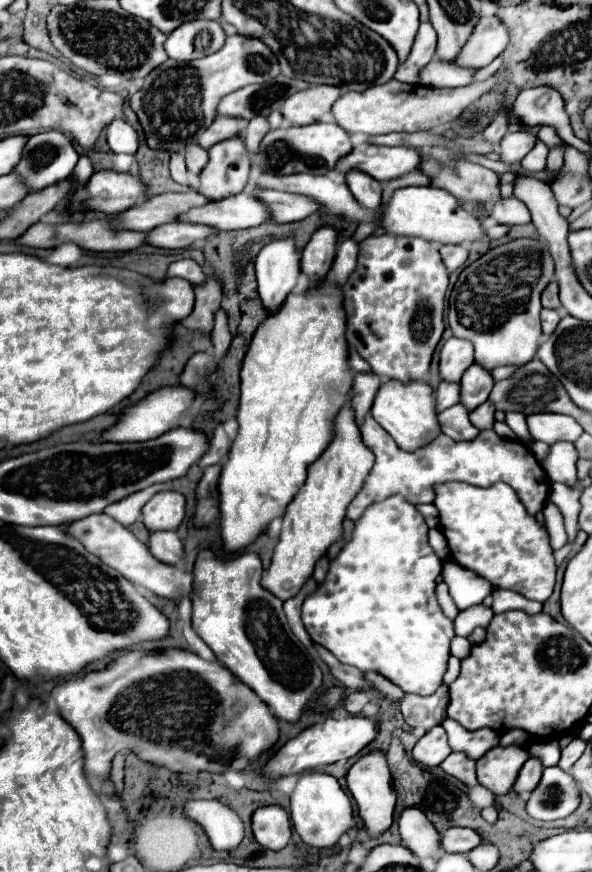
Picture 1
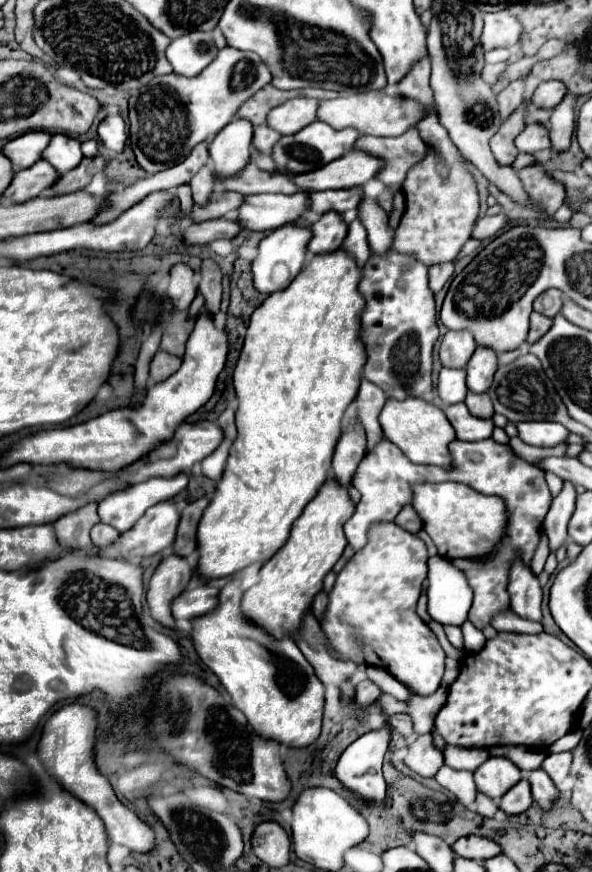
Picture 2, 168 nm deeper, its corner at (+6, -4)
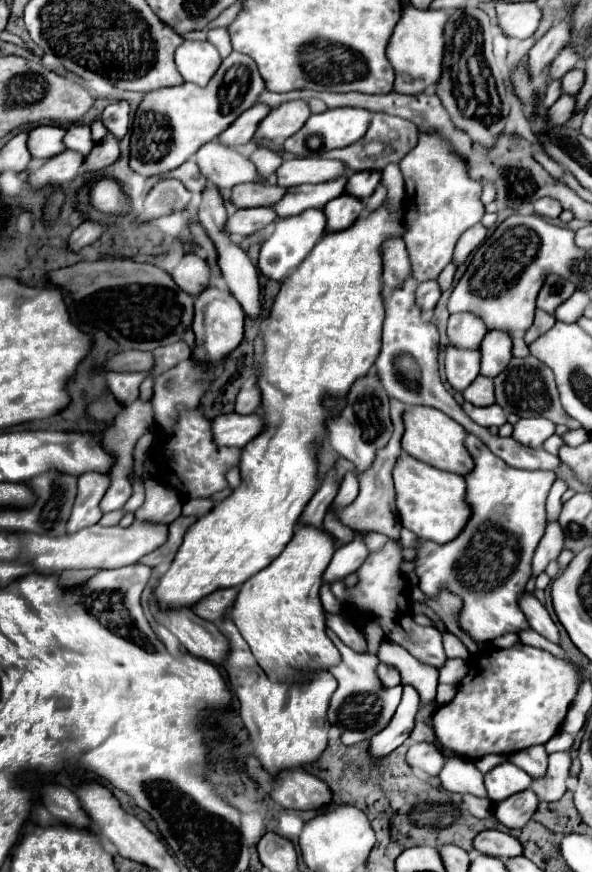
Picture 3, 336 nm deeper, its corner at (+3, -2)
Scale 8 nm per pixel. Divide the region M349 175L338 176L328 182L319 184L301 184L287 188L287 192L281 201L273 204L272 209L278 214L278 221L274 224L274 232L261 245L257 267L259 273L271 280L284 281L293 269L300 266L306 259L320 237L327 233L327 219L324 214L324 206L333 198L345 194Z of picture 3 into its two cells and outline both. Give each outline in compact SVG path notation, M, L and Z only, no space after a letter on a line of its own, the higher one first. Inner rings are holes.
M349 175L338 176L328 182L319 184L301 184L287 188L281 201L273 204L272 209L278 214L278 219L301 214L303 210L324 209L333 198L345 194Z
M324 209L303 210L301 214L278 219L274 224L272 236L261 245L257 262L259 273L271 280L284 281L293 269L300 266L300 263L306 259L320 237L327 233L326 226L327 219Z

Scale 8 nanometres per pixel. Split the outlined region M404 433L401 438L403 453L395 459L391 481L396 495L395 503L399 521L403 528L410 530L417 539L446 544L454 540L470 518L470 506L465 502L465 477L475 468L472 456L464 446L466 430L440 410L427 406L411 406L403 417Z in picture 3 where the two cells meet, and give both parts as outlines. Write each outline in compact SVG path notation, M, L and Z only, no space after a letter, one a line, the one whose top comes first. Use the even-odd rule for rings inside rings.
M411 406L403 417L404 433L401 438L403 453L413 456L433 468L466 477L475 468L472 456L464 446L466 430L440 410L427 406Z
M401 453L395 459L391 481L396 492L395 503L400 524L415 534L417 539L446 544L458 536L470 518L470 506L465 502L466 481L463 476L433 468L407 453Z

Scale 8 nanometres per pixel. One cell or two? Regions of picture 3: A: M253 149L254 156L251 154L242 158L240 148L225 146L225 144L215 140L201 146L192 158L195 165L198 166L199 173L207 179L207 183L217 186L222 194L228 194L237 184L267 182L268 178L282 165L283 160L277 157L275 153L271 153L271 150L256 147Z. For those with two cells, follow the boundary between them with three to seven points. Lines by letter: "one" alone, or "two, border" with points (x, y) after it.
A: two, border (249, 156), (248, 159), (255, 166), (257, 174), (264, 181)

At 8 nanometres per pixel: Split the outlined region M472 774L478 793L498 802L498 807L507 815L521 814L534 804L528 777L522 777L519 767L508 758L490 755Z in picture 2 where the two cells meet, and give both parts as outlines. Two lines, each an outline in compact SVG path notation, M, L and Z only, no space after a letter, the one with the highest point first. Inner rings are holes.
M492 755L472 774L478 793L486 794L496 802L522 777L521 770L511 760Z
M521 777L521 780L500 798L498 807L507 815L515 815L525 812L533 804L531 783L528 777Z

